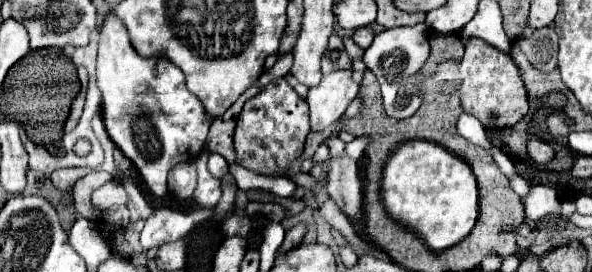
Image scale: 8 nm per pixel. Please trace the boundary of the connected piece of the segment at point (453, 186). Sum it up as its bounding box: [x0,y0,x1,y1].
[383,140,479,252]

